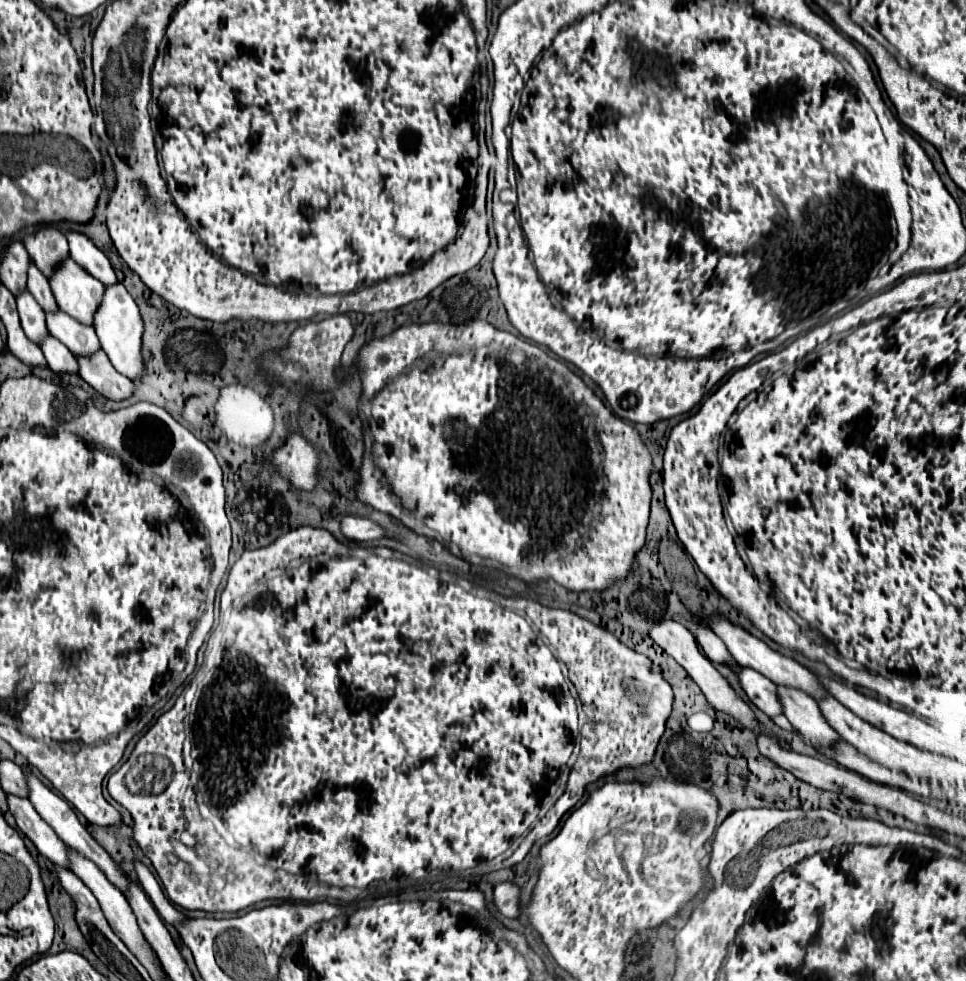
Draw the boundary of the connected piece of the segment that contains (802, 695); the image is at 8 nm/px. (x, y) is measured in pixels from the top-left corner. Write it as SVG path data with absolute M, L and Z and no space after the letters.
M779 684L777 696L781 700L781 708L787 720L811 742L819 746L829 746L835 740L839 740L839 734L833 728L829 728L823 714L819 712L817 702L807 692Z

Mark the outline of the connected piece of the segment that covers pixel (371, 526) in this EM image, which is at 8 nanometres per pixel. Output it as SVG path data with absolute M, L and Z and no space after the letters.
M347 516L345 520L341 520L341 532L349 540L357 540L357 542L369 542L387 536L387 530L383 526L375 524L369 518L357 518L357 516Z

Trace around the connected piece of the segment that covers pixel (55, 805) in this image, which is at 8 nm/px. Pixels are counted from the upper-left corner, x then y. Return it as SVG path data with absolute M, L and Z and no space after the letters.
M23 770L25 772L25 782L27 782L27 790L29 790L29 802L33 804L33 808L39 812L39 816L57 832L57 836L69 846L69 848L73 848L73 850L77 850L77 852L81 852L81 854L85 854L89 860L93 860L105 874L107 874L107 878L121 890L121 892L125 892L125 876L119 872L119 868L113 864L113 860L111 860L111 856L93 840L93 836L85 830L85 826L77 820L77 814L71 810L71 806L59 796L59 794L55 794L51 788L47 788L31 770Z

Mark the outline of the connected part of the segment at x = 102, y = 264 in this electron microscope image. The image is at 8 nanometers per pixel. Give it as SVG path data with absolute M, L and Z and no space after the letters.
M75 230L67 232L67 240L69 240L69 254L91 276L101 280L103 284L115 284L117 282L109 258L93 244L93 240L89 240L87 236L83 236L81 232L75 232Z

